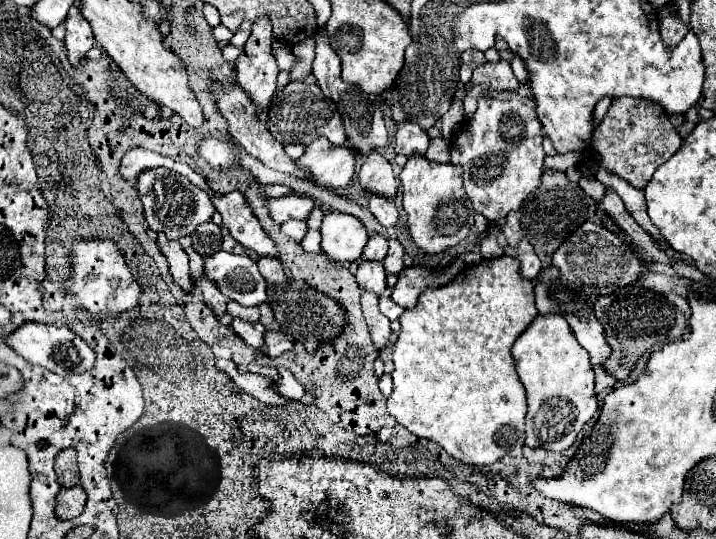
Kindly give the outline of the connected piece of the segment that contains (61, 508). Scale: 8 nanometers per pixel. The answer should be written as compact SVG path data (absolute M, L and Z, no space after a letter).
M70 487L70 489L60 489L56 495L56 507L54 513L58 519L74 519L76 515L82 513L84 503L86 503L86 493L82 487Z

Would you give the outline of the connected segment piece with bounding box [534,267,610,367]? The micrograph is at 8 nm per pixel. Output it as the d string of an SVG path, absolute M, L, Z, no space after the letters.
M548 267L548 269L542 269L540 275L536 277L536 307L540 311L540 315L562 315L572 331L574 331L574 337L578 339L578 343L590 353L590 361L594 367L602 367L604 359L608 359L610 355L610 347L604 339L604 329L600 325L600 321L596 319L594 315L594 307L592 307L592 301L588 299L588 295L582 291L580 285L576 283L568 283L568 279L564 279L564 275L560 275L560 269L558 267Z

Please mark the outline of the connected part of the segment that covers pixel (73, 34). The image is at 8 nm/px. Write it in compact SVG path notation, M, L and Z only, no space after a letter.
M70 7L68 17L66 17L66 53L68 61L72 65L80 65L80 61L86 57L86 53L94 47L94 37L92 37L92 27L90 23L80 15L78 7Z

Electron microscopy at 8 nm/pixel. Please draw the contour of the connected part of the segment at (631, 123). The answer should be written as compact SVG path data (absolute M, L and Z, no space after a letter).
M616 97L600 127L592 135L592 151L596 153L598 163L638 189L644 189L648 185L654 171L664 161L668 161L680 145L682 137L668 121L666 111L658 103L644 99L624 101L624 97Z

